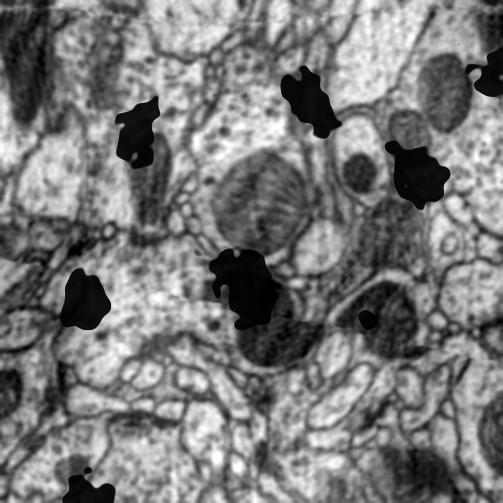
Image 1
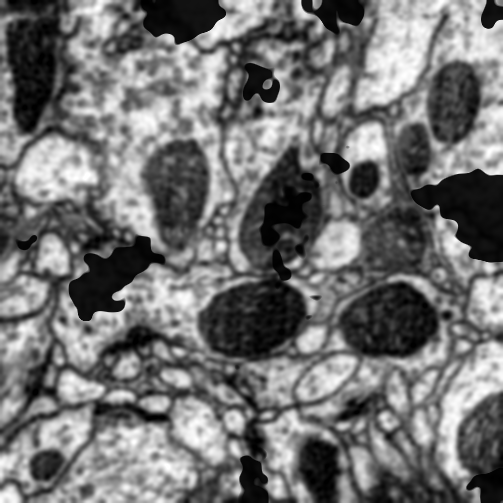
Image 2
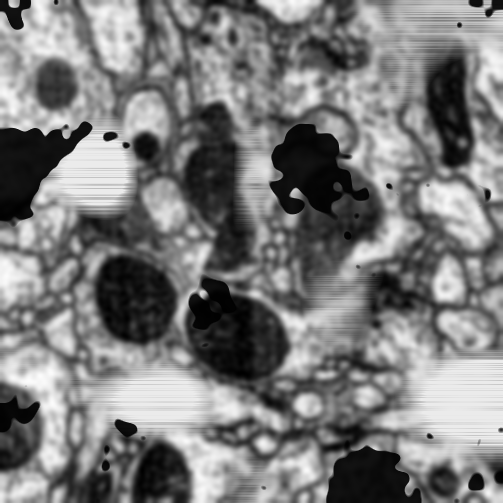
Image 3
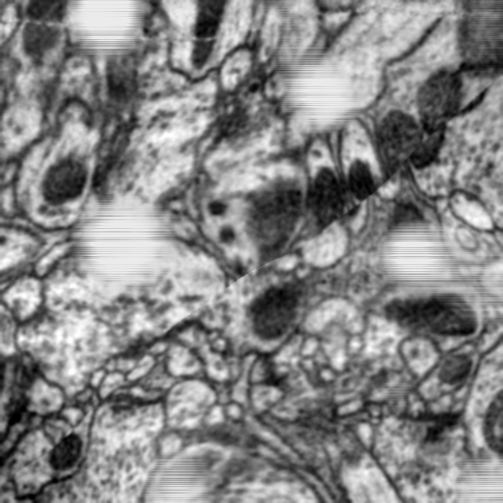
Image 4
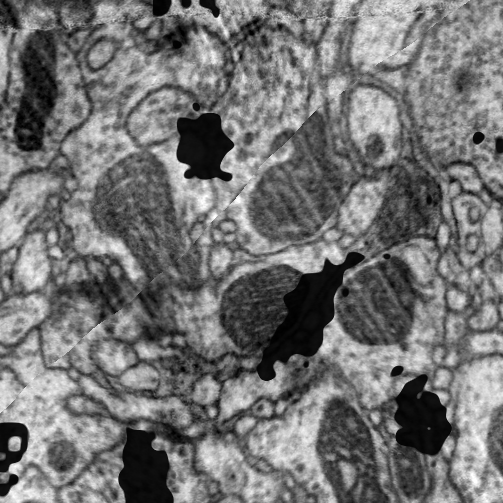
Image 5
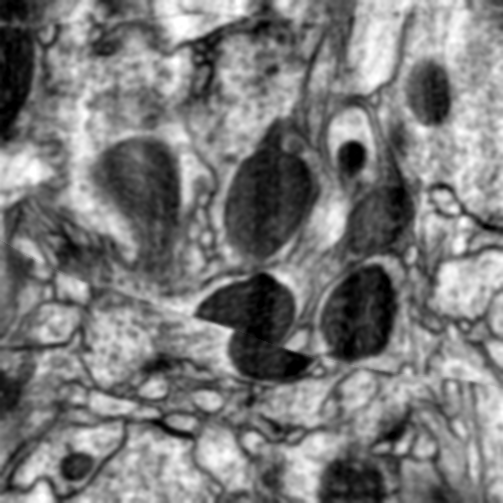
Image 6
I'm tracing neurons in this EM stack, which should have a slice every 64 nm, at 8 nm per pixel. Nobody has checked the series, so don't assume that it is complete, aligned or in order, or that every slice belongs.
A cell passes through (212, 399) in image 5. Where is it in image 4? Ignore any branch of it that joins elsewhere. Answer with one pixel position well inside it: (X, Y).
(181, 364)

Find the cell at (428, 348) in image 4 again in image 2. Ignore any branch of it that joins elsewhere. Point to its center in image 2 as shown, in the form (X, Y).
(396, 390)

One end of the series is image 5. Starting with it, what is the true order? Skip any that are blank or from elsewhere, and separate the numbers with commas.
5, 3, 6, 2, 1, 4

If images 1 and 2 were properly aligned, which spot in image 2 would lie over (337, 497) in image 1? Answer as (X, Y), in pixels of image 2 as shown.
(320, 476)

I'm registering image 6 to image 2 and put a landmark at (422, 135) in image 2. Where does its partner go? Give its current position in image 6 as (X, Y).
(405, 121)

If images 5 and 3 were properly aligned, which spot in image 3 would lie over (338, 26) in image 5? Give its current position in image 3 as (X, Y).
(153, 6)

